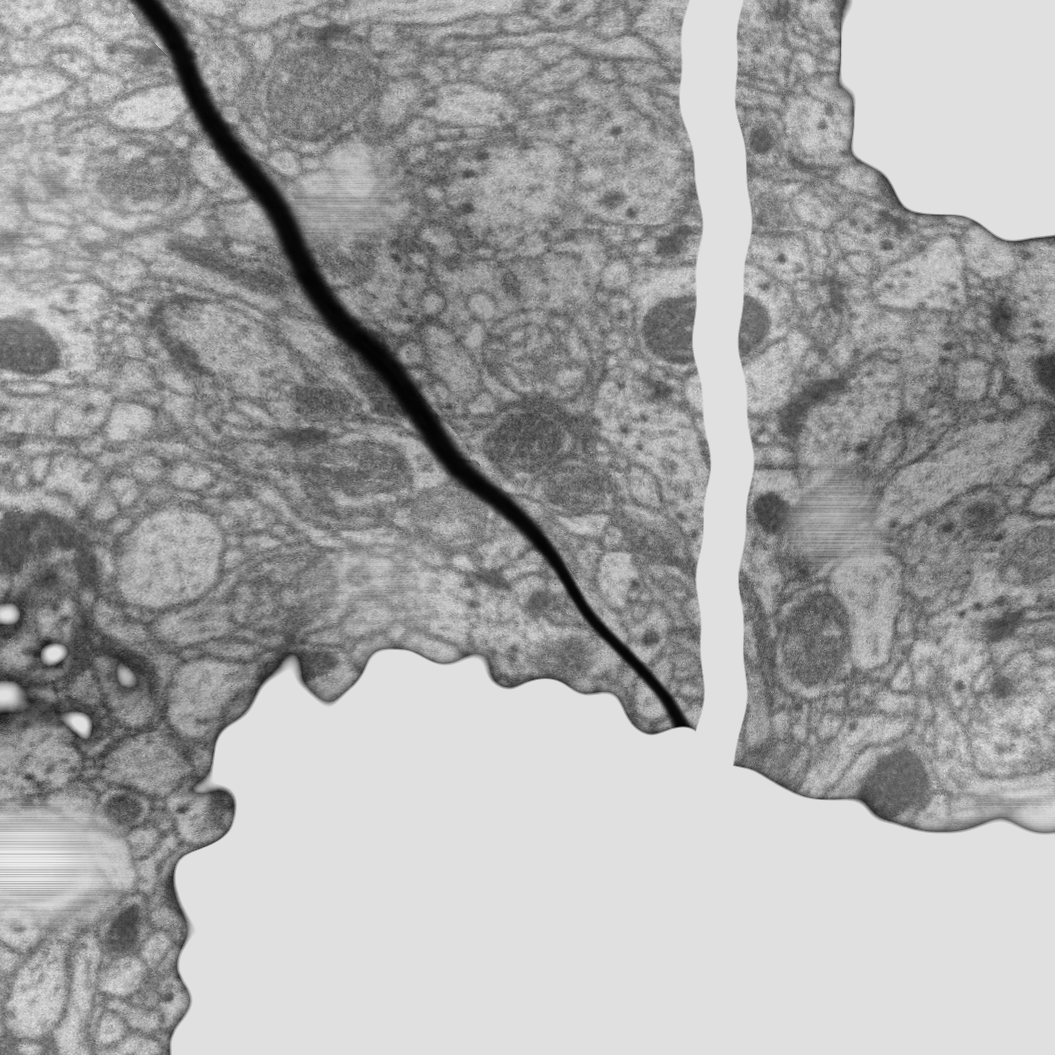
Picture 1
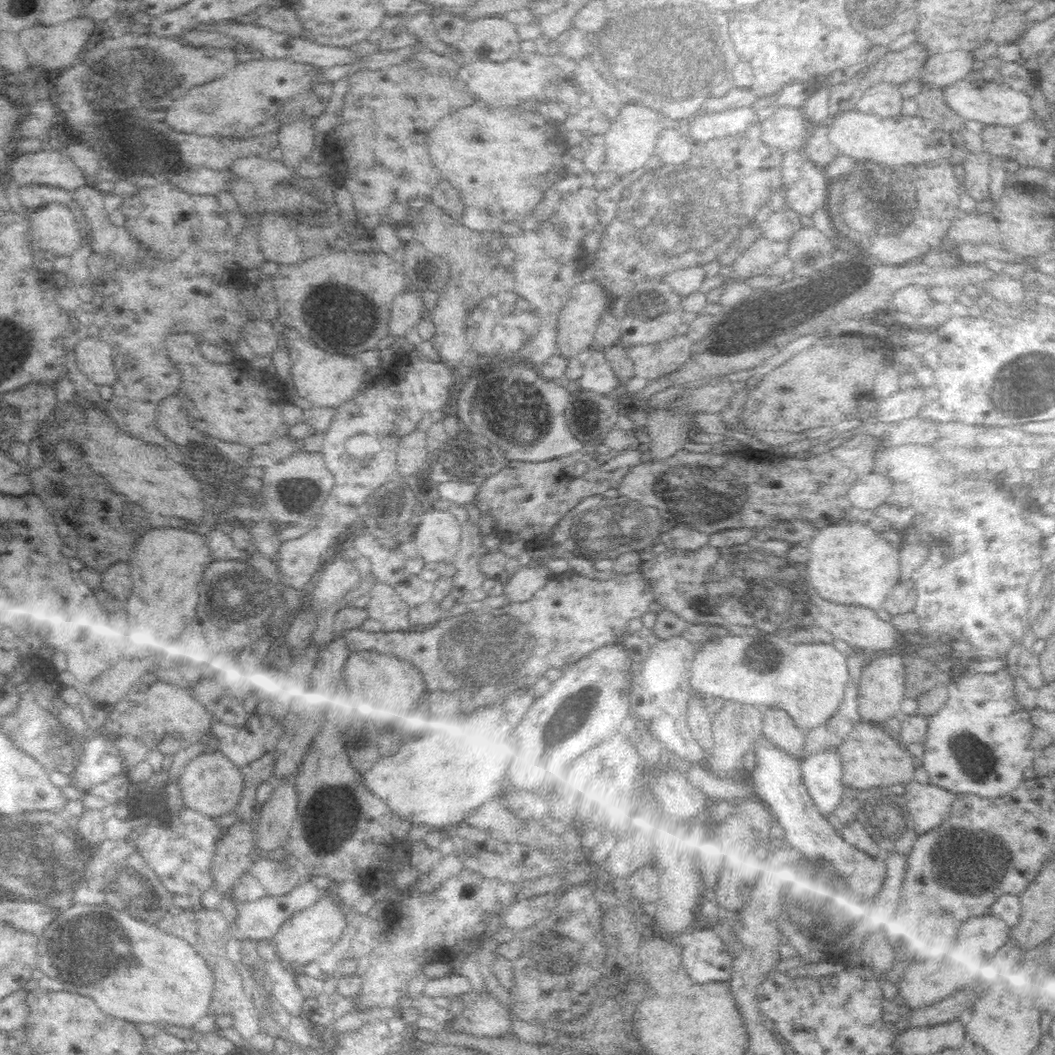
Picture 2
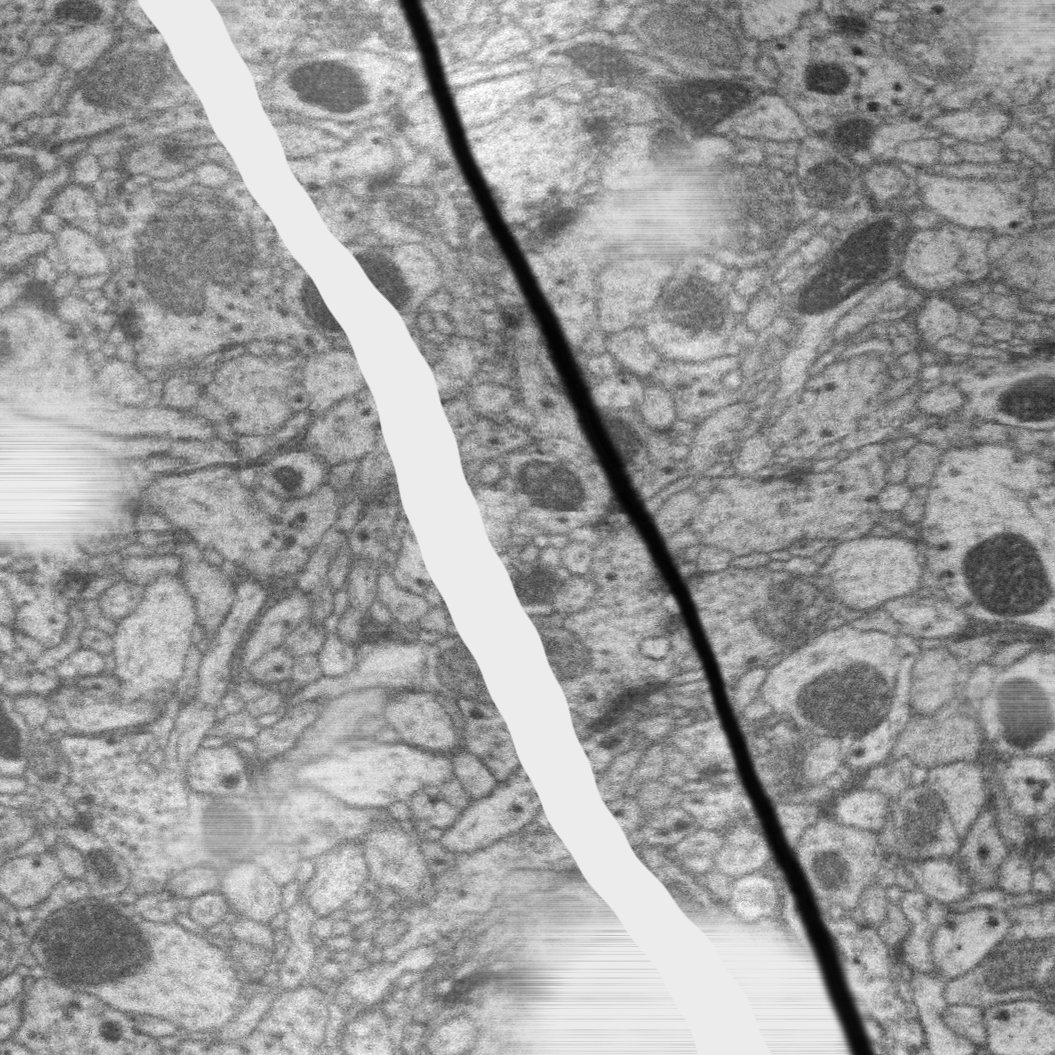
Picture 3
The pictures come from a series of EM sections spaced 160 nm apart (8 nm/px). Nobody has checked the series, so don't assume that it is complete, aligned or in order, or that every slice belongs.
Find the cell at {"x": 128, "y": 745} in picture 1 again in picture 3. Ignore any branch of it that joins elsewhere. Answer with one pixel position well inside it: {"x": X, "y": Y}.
{"x": 948, "y": 736}

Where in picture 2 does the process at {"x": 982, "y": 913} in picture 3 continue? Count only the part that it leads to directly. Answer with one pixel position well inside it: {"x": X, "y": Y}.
{"x": 976, "y": 939}

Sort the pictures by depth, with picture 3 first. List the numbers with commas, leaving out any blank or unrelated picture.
3, 2, 1

